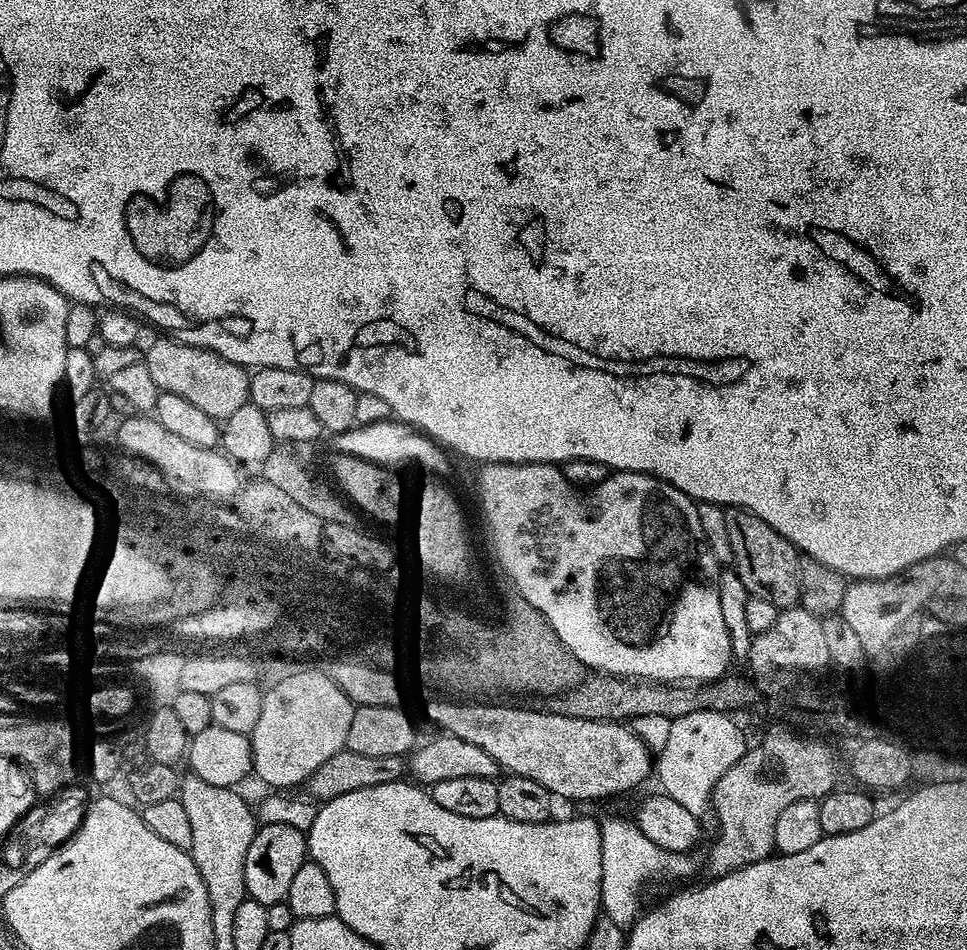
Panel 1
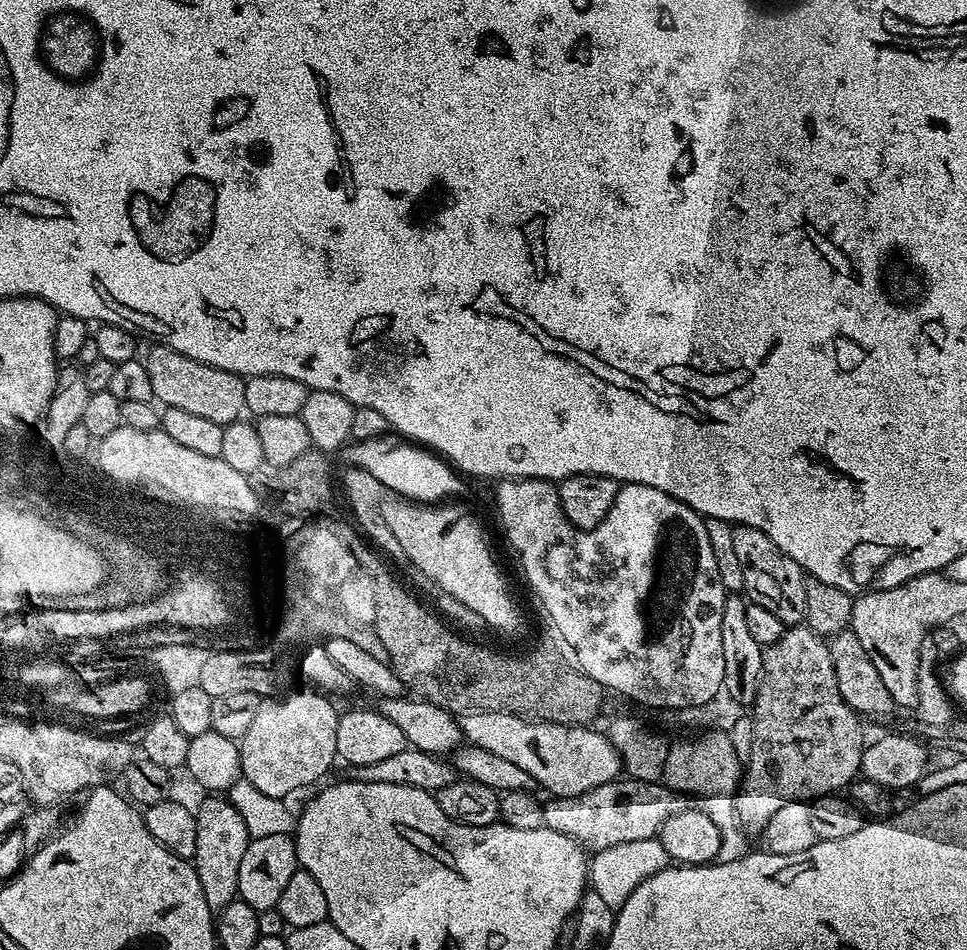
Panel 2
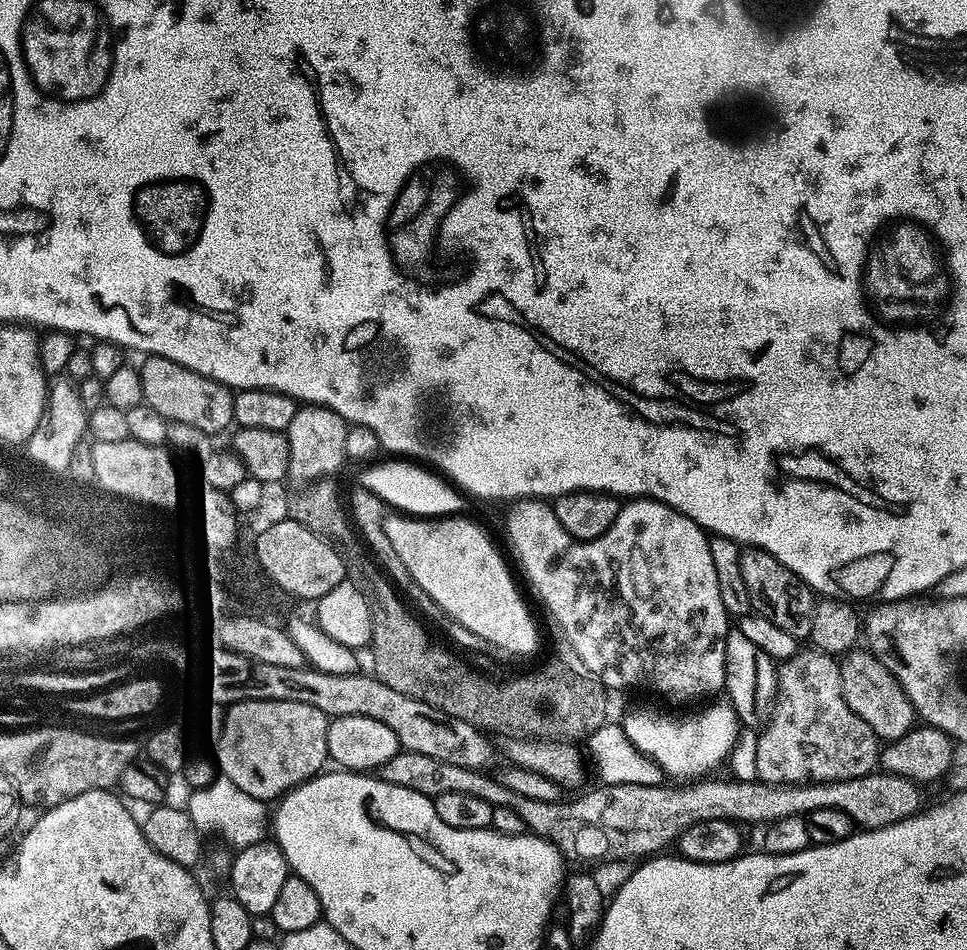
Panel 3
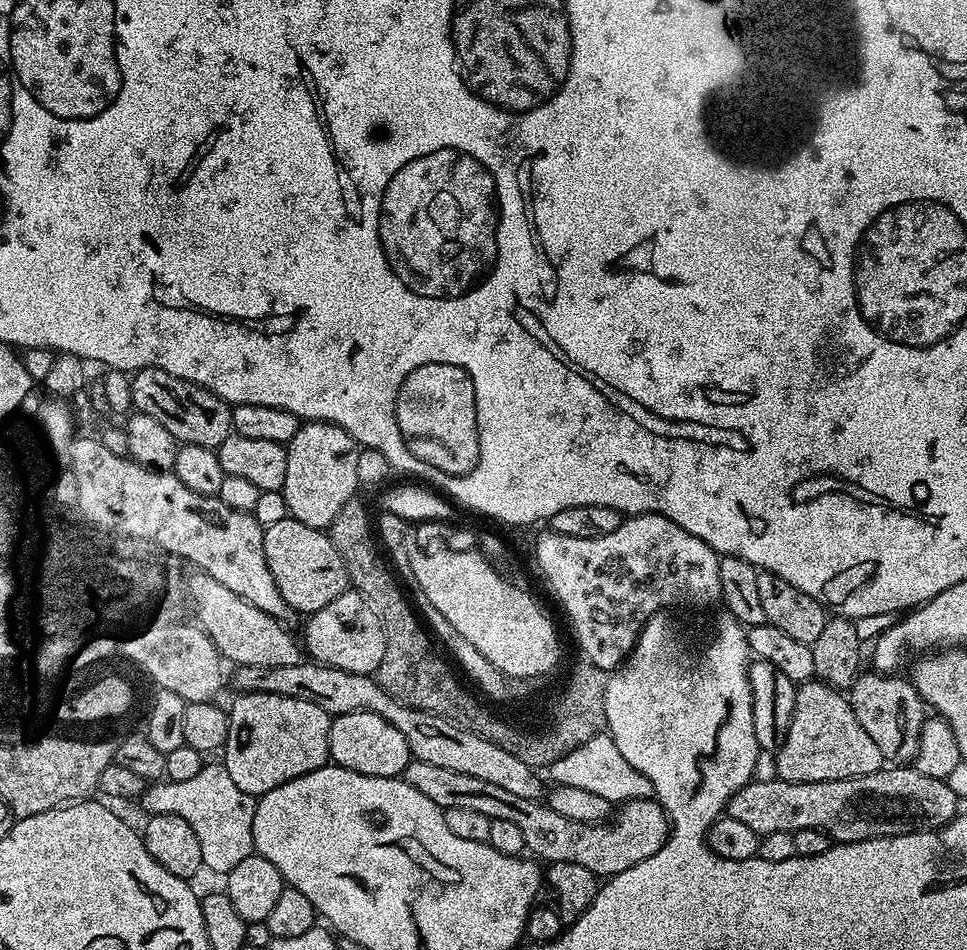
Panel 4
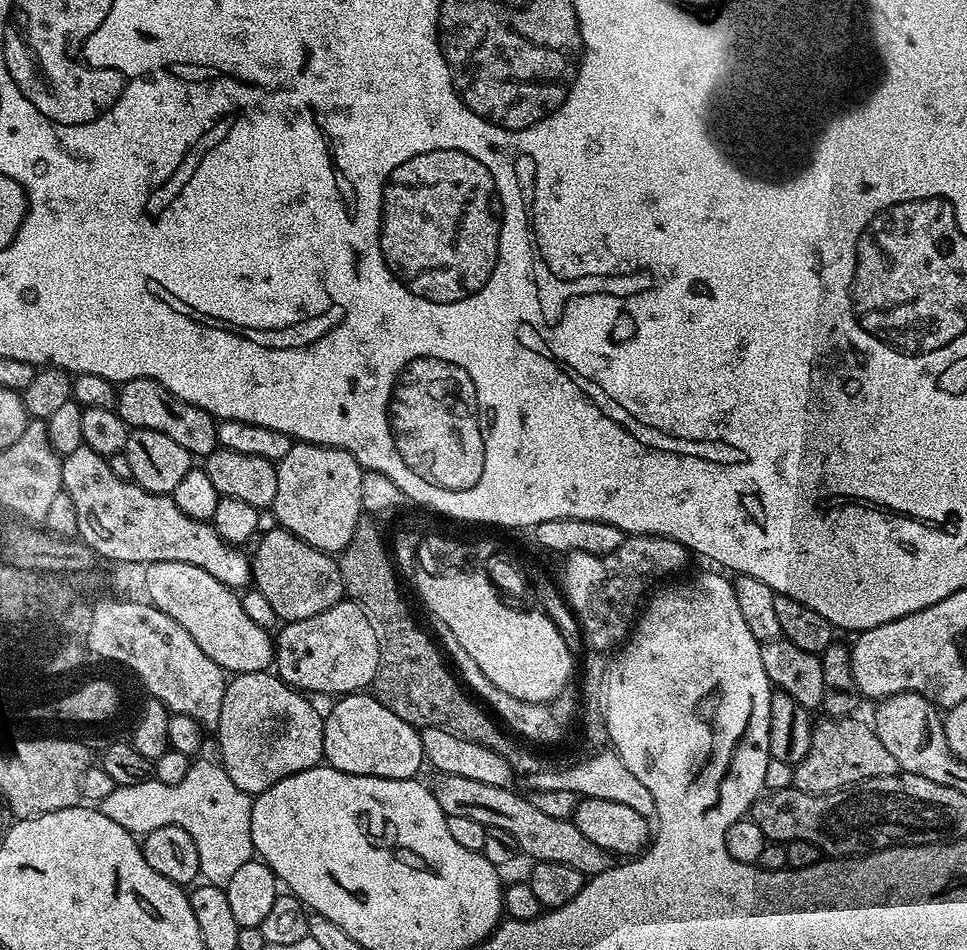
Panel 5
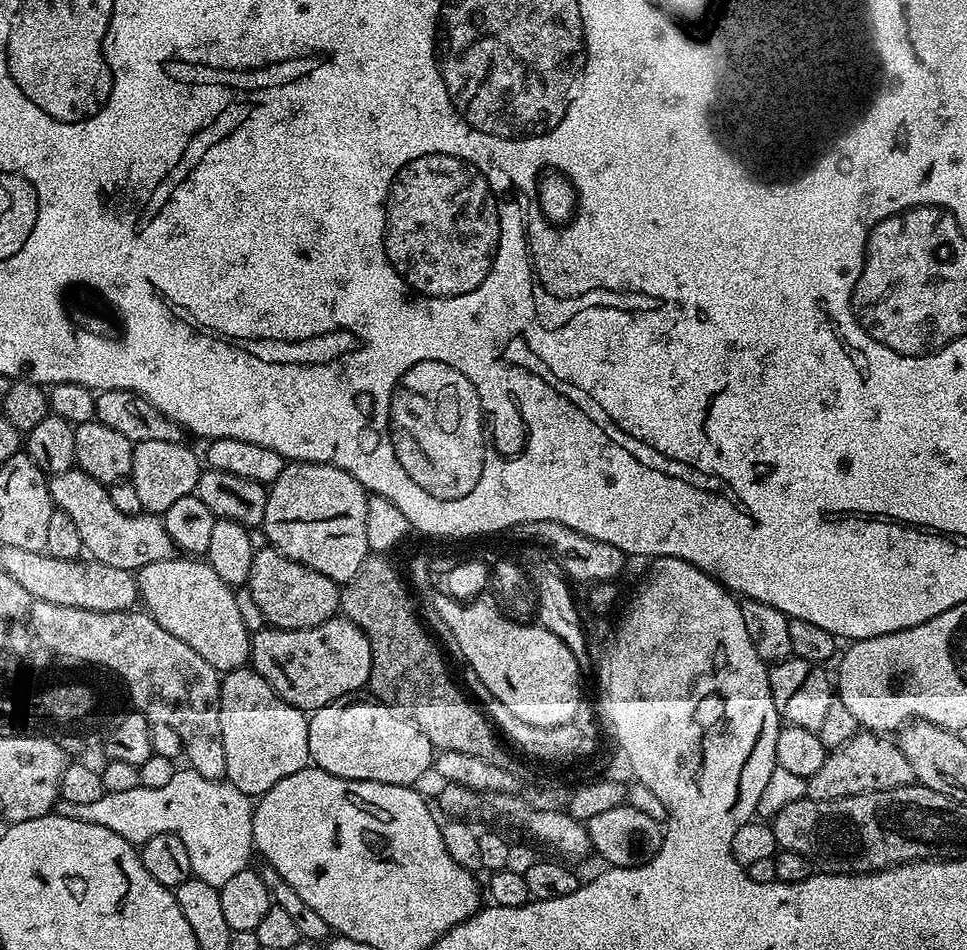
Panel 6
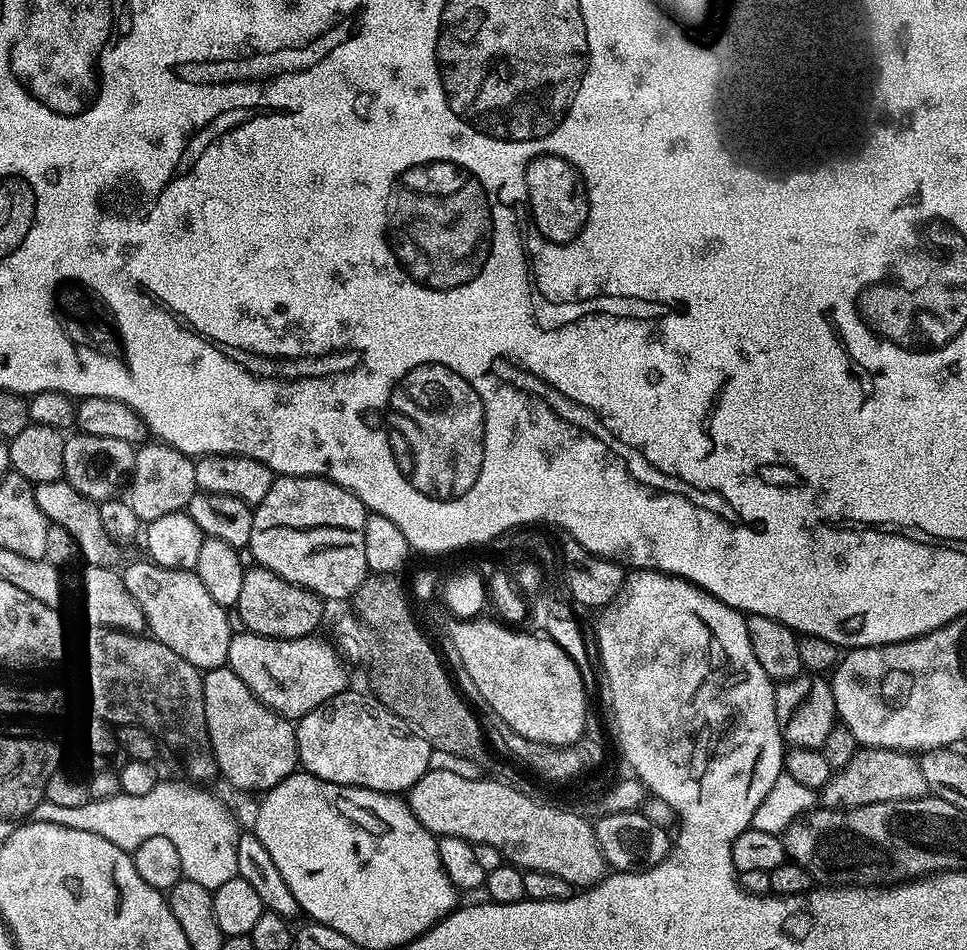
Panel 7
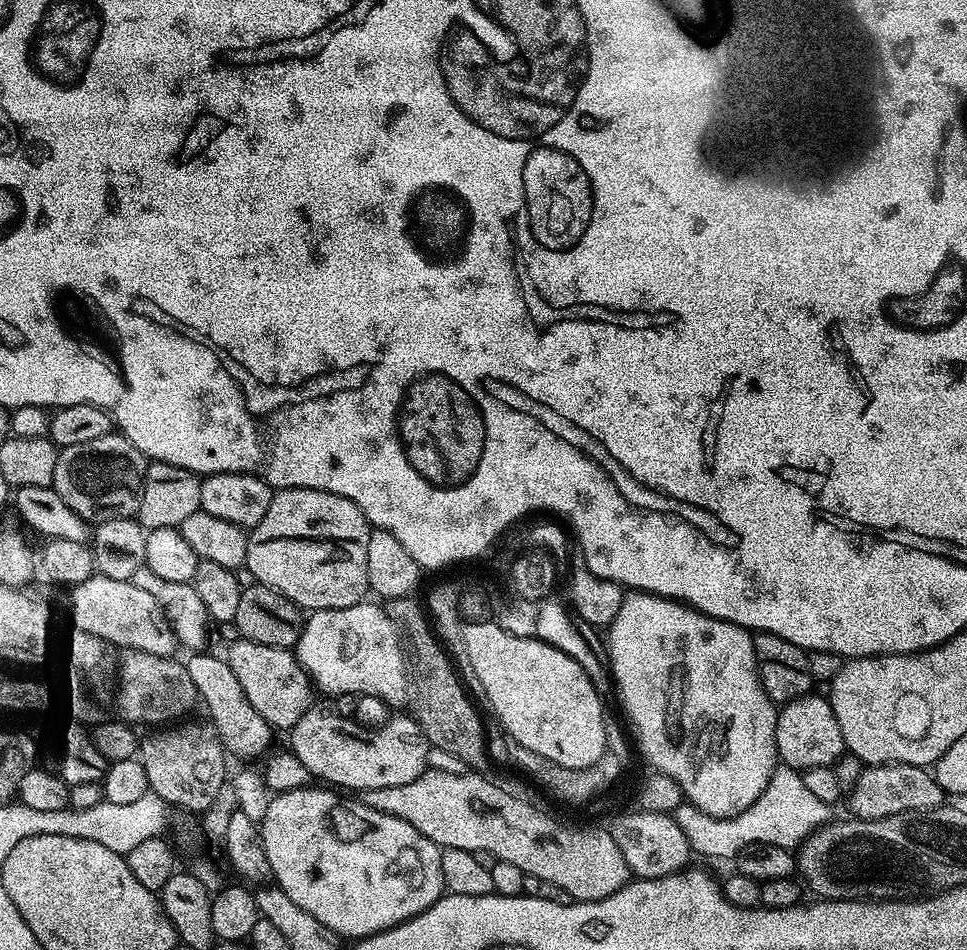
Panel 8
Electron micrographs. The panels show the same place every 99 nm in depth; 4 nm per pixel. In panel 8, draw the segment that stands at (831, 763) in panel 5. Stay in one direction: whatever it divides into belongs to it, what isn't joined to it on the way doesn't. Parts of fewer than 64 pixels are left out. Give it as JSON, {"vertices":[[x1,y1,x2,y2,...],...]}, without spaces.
{"vertices":[[873,764,865,767,852,791,847,793,848,808,857,820,888,818,890,814,925,812,941,807,946,793,938,786,935,775,918,764]]}

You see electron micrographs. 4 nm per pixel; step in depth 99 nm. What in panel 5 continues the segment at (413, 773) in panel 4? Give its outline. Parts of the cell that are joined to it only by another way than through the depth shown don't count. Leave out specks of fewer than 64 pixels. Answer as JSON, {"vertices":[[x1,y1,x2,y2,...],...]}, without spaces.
{"vertices":[[443,774,435,778,434,791,438,806,442,806,445,816,470,818,473,822,482,822,484,828,506,830,514,837,514,842,518,842,525,857,528,855,532,856,533,861,562,862,562,866,574,866,574,870,581,872,585,878,597,876,613,867,613,857,602,850,602,846,594,846,594,842,590,842,590,838,586,838,576,824,571,820,542,814,542,810,538,810,538,806,534,806,527,795,519,796,512,792,511,787,486,786,486,782,474,782,474,778]]}

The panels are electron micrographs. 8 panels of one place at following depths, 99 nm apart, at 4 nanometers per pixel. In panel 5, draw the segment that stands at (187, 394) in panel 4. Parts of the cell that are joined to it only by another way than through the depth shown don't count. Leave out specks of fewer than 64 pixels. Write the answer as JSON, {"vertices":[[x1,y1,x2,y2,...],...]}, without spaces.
{"vertices":[[150,378,123,381,116,393,114,411,123,418,129,429,158,430,162,434,166,434,166,438,174,438,174,442,178,442,178,446,191,452,193,457,206,457,218,446,216,443,216,425,218,423,216,417,198,406,190,406,190,402,182,402,182,398,170,394,170,390,166,390]]}

